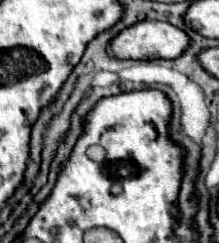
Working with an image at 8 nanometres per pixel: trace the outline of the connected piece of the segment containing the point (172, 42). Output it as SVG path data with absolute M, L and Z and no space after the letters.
M139 21L109 41L117 59L175 59L187 49L185 31L163 21Z

